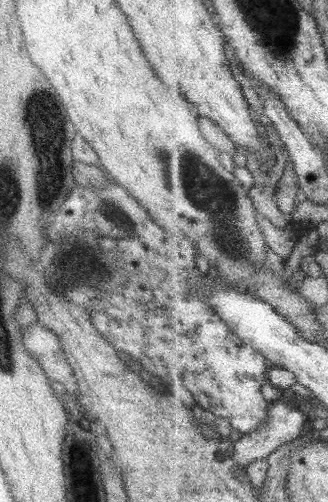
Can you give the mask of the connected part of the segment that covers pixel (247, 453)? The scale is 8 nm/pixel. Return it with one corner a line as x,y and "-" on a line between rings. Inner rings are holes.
279,397
272,401
268,422
259,431
235,437
234,460
245,467
252,461
267,459
287,443
299,441
305,419
303,411
299,411
290,398

